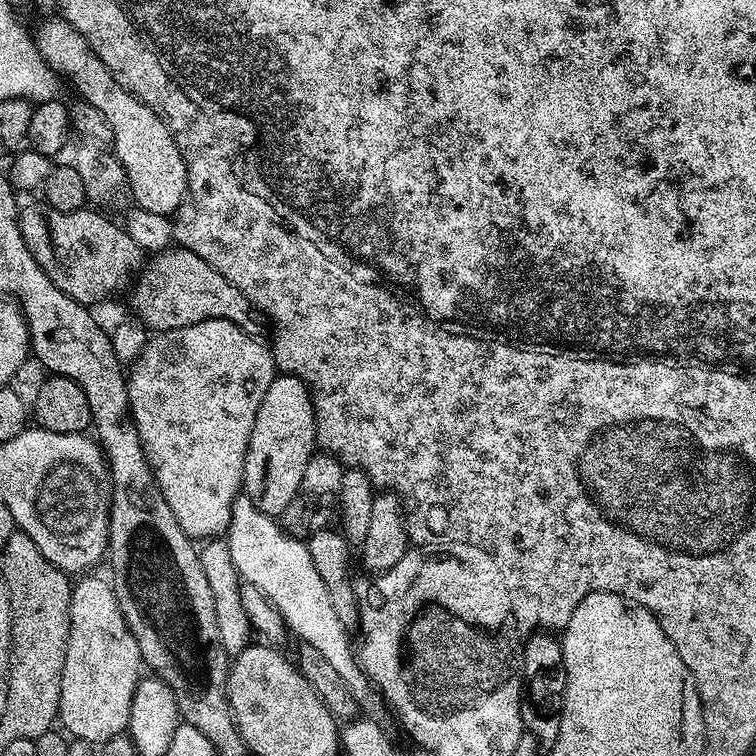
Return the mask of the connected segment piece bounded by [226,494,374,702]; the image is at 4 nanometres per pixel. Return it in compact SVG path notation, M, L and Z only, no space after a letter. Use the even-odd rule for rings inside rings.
M243 494L232 503L226 539L230 558L234 558L241 581L252 584L268 599L284 620L285 629L291 635L293 632L297 641L314 646L314 650L318 650L318 654L322 654L322 658L342 674L346 686L350 686L350 694L354 694L358 702L374 692L354 651L353 641L352 644L348 641L349 629L344 628L342 622L338 622L338 614L334 614L330 594L314 567L307 543L301 537L285 532L273 517L258 510L251 498Z

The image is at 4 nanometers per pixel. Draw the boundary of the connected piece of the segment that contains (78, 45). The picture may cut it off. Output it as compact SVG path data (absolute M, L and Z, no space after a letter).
M56 14L49 15L40 21L42 21L40 29L34 32L36 48L42 54L45 62L56 73L64 78L68 76L73 86L76 87L80 100L85 104L94 106L94 110L98 110L98 114L102 114L102 118L106 118L106 126L110 126L112 131L110 148L124 168L124 173L128 179L131 203L136 208L150 210L150 214L162 214L163 216L171 217L176 209L179 208L185 196L188 195L188 175L186 174L186 164L182 154L174 142L172 131L164 123L164 119L153 108L141 102L138 97L128 93L113 78L111 70L106 66L106 62L102 62L102 58L98 58L98 54L94 54L90 42L86 42L86 38L82 38L82 34L78 34L72 24L67 24L64 19Z

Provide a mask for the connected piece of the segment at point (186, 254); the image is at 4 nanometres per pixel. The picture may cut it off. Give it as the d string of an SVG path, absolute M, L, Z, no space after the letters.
M169 246L162 252L155 253L152 261L145 263L139 269L132 288L132 308L136 311L135 319L143 324L145 329L153 333L178 330L182 326L194 326L194 322L207 320L229 320L234 322L246 334L257 338L266 332L266 320L259 308L255 308L214 266L202 262L198 254L189 248Z

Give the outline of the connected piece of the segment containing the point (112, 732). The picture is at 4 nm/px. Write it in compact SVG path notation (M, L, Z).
M84 574L73 583L70 606L70 634L66 646L66 662L62 666L62 694L60 695L59 723L69 737L87 740L93 746L121 735L130 718L130 702L134 690L142 679L142 661L138 642L126 626L126 618L118 606L116 591L111 583L96 574Z

